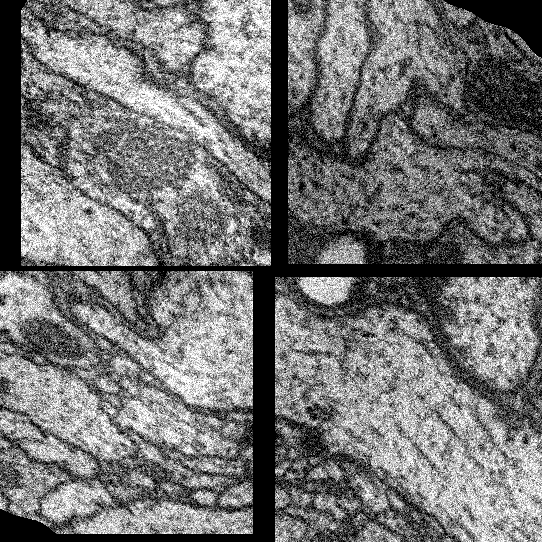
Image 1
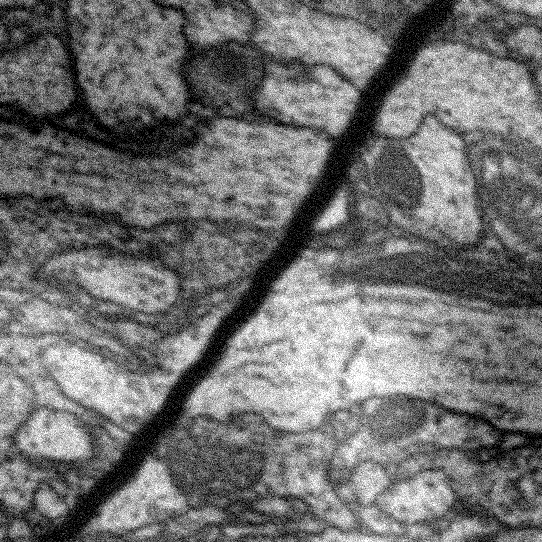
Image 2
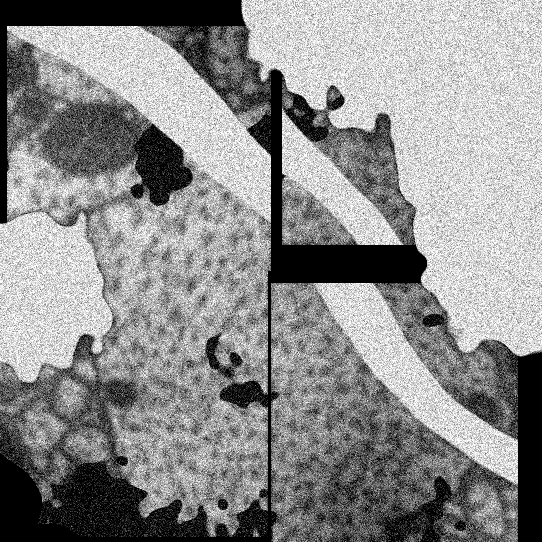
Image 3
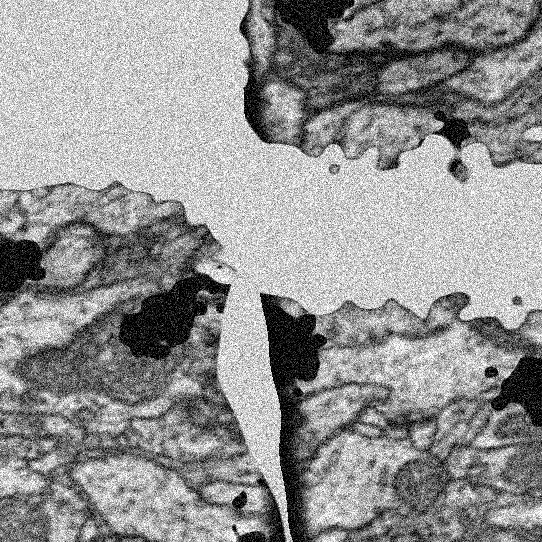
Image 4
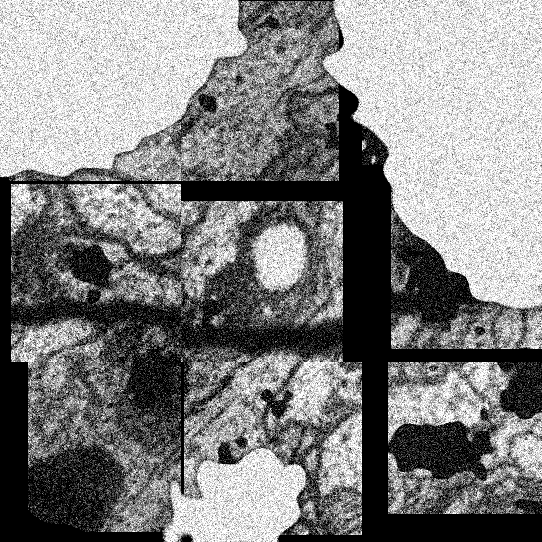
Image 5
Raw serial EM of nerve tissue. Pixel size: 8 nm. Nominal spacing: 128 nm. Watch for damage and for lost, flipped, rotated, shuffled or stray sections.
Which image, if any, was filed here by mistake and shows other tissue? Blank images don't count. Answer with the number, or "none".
3

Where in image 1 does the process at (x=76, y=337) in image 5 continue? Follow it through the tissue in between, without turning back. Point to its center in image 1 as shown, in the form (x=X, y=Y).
(x=170, y=31)

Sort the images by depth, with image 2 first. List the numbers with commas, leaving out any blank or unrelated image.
2, 1, 5, 4

